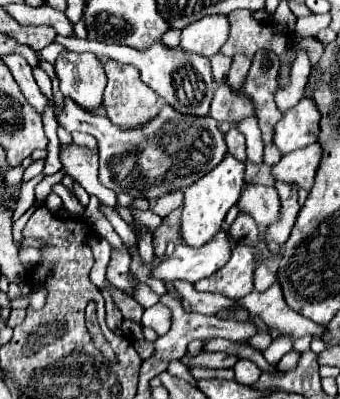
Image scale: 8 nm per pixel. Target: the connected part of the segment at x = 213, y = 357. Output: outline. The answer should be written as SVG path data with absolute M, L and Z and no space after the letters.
M199 353L197 357L183 357L185 365L203 365L203 367L233 367L237 363L233 353Z

